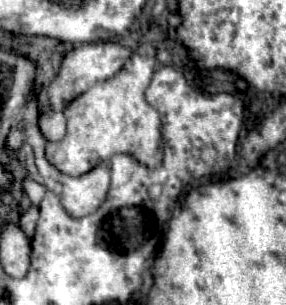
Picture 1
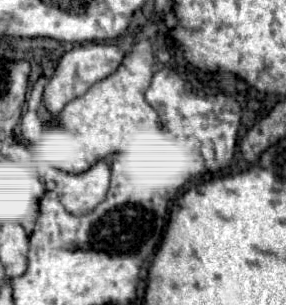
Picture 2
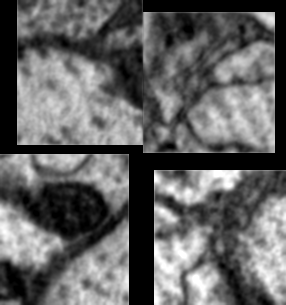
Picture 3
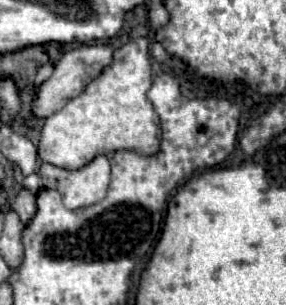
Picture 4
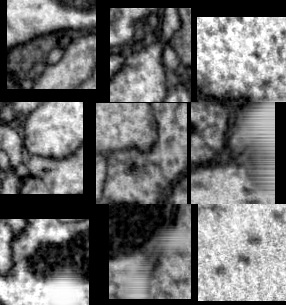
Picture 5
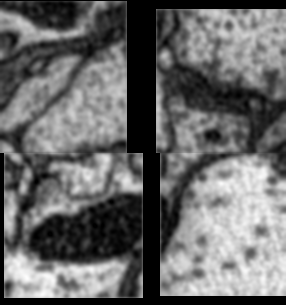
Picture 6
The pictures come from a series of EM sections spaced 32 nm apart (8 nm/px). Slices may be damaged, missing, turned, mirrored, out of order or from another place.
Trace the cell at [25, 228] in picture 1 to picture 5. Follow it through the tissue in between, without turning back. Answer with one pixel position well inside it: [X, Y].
[11, 189]

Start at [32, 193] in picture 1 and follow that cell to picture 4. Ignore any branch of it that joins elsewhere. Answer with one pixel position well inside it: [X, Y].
[33, 183]

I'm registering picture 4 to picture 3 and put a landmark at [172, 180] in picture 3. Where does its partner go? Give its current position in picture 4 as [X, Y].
[86, 21]

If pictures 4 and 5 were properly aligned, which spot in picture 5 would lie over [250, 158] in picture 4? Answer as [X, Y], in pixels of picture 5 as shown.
[239, 158]

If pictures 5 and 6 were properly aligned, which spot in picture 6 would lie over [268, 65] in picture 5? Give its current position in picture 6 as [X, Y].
[275, 58]

